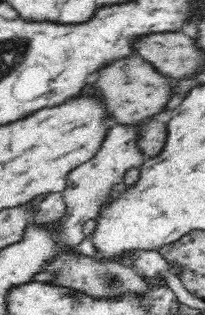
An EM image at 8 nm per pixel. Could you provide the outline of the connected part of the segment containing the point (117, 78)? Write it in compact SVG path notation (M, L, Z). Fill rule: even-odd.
M138 55L109 64L98 72L99 77L93 89L102 95L108 113L125 126L139 126L153 120L156 115L168 109L167 104L174 96L174 87L169 77Z

